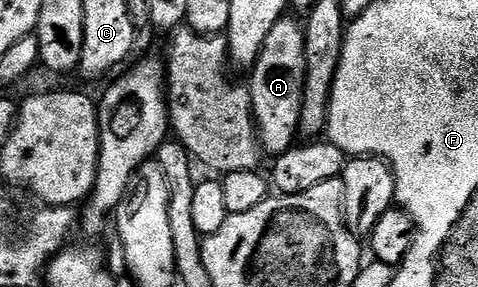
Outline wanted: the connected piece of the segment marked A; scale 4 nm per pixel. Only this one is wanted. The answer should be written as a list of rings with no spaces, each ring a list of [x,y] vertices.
[[[292,16],[281,17],[279,23],[271,27],[267,39],[263,39],[257,62],[251,66],[250,73],[253,74],[247,78],[257,140],[262,150],[268,156],[270,153],[273,159],[294,147],[299,137],[299,115],[303,109],[303,87],[307,75],[305,27],[296,16]]]

